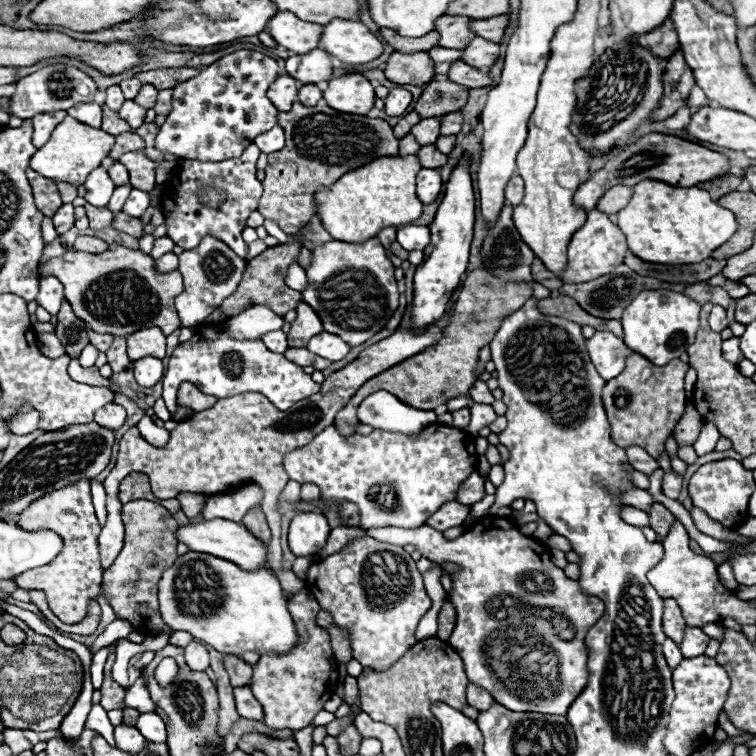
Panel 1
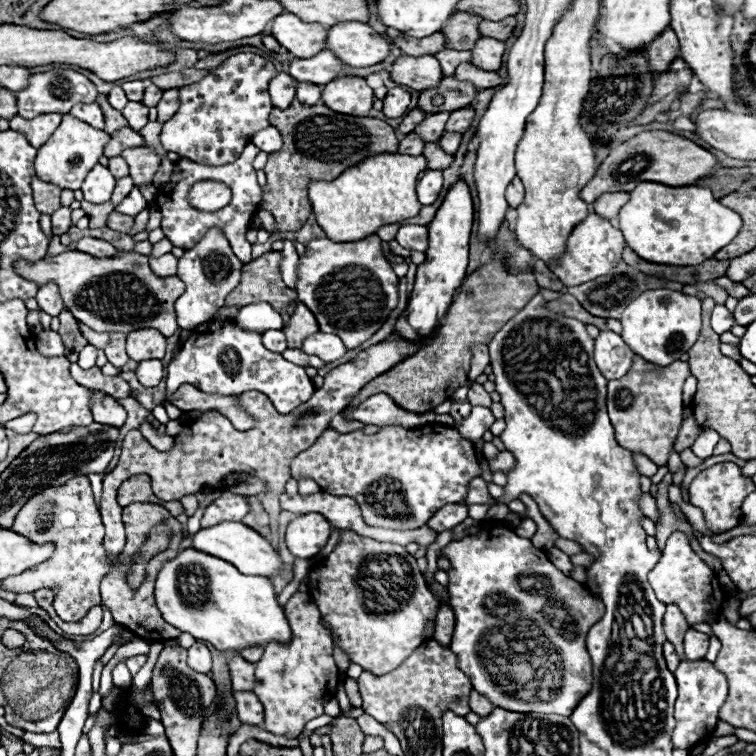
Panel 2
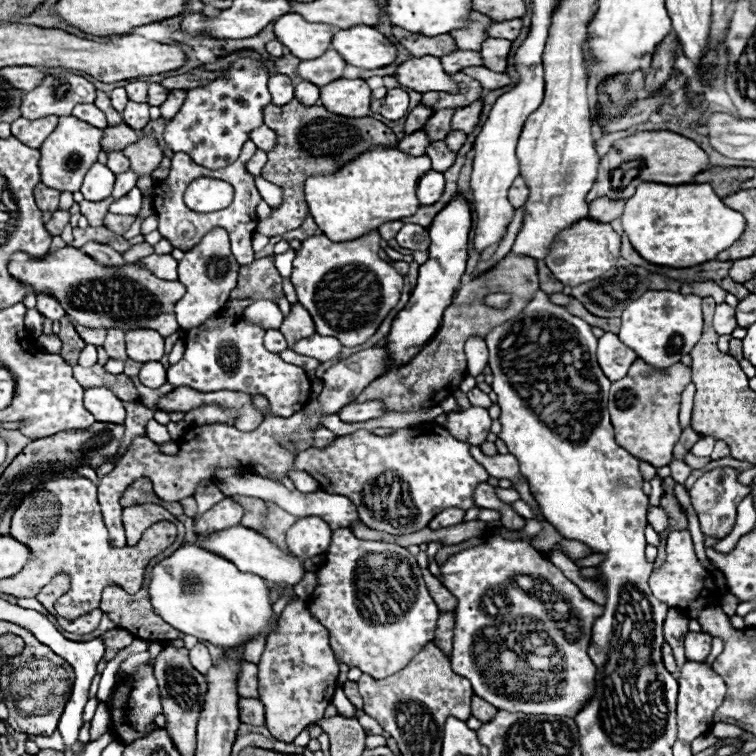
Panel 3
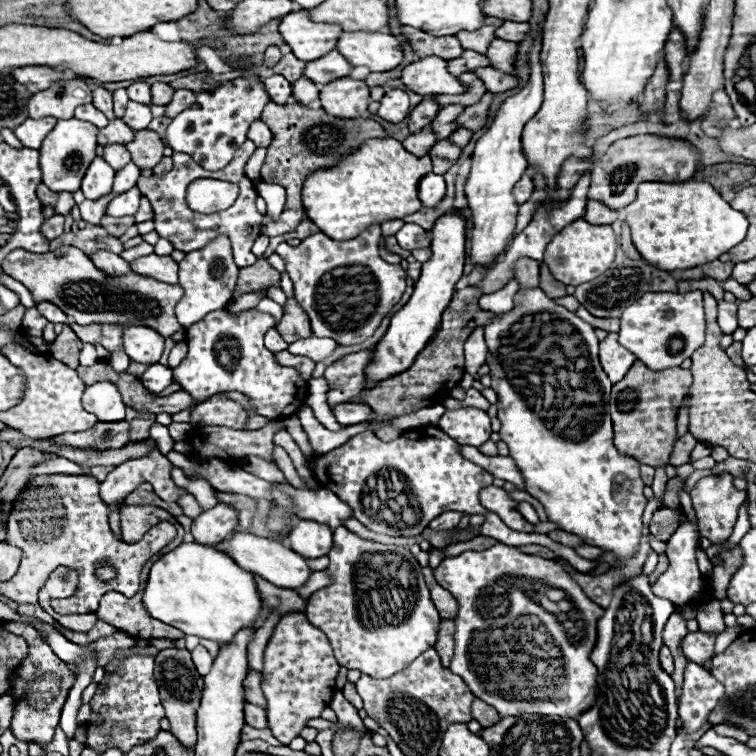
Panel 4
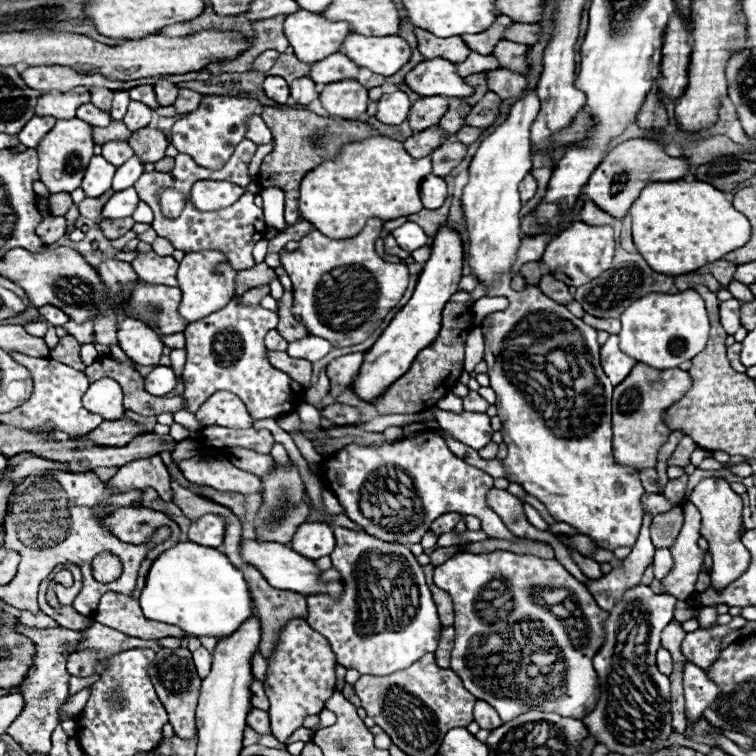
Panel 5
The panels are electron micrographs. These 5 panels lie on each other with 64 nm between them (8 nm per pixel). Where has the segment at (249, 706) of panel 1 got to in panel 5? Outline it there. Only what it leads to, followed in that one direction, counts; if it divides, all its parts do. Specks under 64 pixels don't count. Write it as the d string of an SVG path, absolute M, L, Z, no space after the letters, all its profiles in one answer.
M252 708L248 712L248 726L252 730L256 730L258 734L270 734L270 716L268 716L268 712Z

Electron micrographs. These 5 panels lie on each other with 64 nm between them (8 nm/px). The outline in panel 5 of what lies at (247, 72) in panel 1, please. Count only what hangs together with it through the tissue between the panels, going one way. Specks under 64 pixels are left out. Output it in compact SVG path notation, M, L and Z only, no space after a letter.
M204 96L202 104L198 110L182 116L170 132L170 144L178 148L178 152L188 154L196 160L196 164L204 168L222 168L228 158L232 156L236 144L244 140L244 128L246 128L246 118L260 114L262 106L258 100L244 96L244 98L234 98L234 96Z

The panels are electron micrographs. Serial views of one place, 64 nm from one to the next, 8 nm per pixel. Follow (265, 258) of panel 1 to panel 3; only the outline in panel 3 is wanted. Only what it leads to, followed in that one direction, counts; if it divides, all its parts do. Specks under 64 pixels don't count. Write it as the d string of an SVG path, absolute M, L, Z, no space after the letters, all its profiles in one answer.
M260 258L240 268L238 286L230 292L230 298L252 300L276 300L282 294L282 276L274 268L274 258Z

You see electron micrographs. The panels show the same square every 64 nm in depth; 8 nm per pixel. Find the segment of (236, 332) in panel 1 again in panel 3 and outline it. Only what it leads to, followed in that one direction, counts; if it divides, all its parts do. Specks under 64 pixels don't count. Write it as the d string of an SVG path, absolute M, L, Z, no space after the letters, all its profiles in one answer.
M256 300L252 306L248 306L244 310L244 318L250 320L250 322L262 322L266 330L268 328L278 330L284 316L282 316L276 302L272 302L272 300Z

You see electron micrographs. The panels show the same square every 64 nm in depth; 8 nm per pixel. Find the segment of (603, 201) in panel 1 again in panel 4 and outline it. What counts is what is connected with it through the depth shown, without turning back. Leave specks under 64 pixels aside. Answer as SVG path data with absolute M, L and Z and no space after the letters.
M588 200L586 204L586 212L582 216L586 222L590 224L612 224L620 218L620 212L614 212L610 210L608 206L604 206L602 202L596 202L596 200Z

